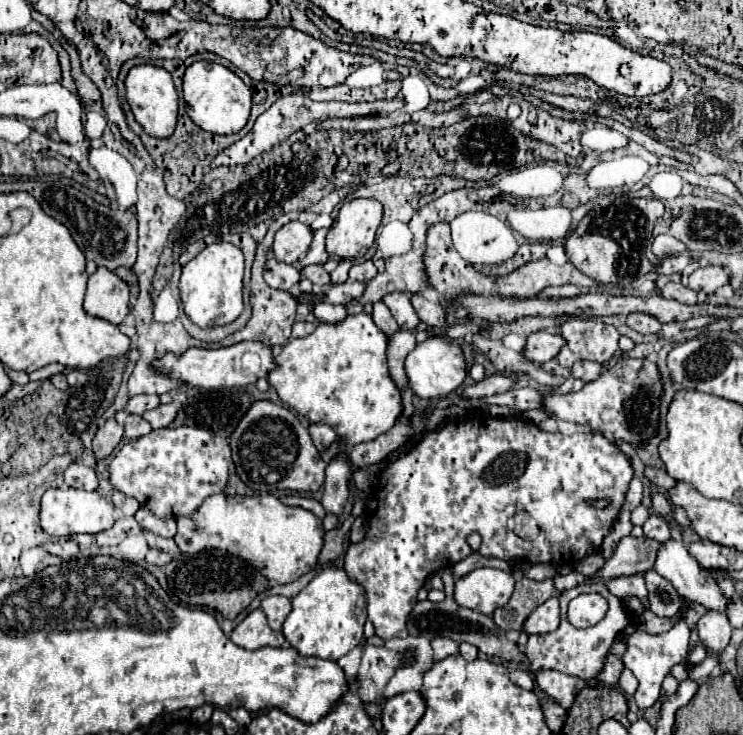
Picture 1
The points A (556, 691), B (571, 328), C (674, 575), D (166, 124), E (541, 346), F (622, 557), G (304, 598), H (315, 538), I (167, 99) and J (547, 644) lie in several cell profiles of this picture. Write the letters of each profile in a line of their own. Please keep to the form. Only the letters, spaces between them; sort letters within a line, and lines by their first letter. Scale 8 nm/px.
A
B
C
D I
E
F
G
H
J

